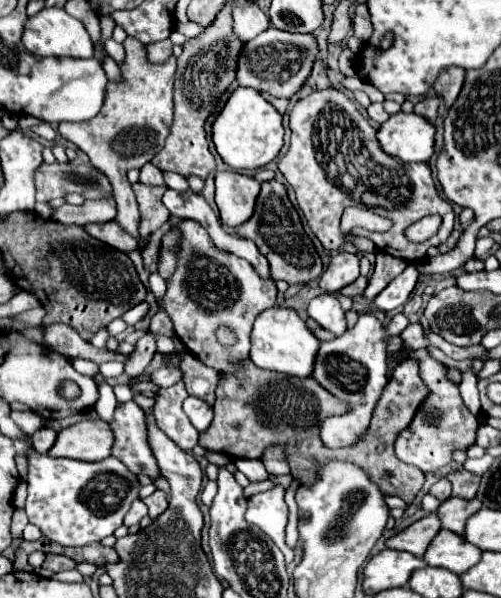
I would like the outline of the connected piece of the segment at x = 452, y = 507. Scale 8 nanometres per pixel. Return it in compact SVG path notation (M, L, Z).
M448 498L438 508L438 518L446 530L452 530L456 534L464 534L466 520L480 508L482 504L478 500L462 500L462 498Z

